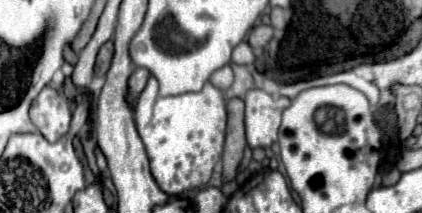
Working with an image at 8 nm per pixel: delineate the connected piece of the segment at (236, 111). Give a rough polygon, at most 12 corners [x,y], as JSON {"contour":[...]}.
{"contour":[[244,101],[226,103],[228,125],[222,153],[222,181],[236,177],[244,135]]}

